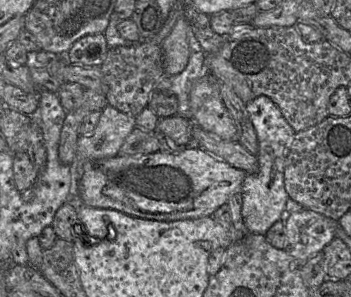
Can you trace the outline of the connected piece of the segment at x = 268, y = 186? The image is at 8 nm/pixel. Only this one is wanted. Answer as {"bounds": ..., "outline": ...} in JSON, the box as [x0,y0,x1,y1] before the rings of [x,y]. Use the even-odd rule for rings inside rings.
{"bounds":[241,96,296,236],"outline":[[[268,96],[256,97],[246,104],[246,108],[258,138],[259,169],[255,174],[247,174],[243,180],[241,214],[248,233],[265,236],[269,228],[285,215],[289,196],[284,186],[284,168],[296,132],[288,124],[279,107]]]}

